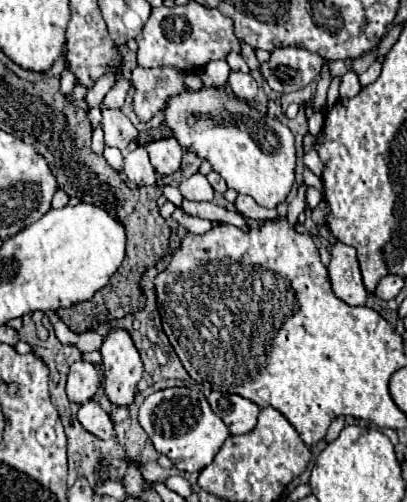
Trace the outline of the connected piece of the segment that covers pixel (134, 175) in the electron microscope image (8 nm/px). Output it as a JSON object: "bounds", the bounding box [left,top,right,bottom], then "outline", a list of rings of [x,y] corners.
{"bounds":[124,146,156,186],"outline":[[[138,146],[130,154],[124,156],[124,174],[134,186],[154,186],[156,172],[148,160],[148,152],[144,146]]]}

